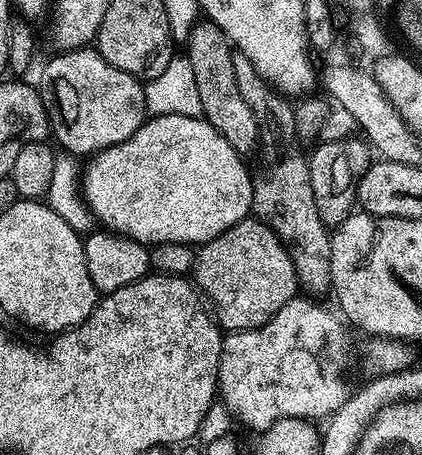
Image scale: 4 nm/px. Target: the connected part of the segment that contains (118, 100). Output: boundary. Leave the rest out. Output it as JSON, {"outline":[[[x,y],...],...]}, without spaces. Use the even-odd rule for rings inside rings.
{"outline":[[[95,48],[69,49],[57,54],[45,63],[38,80],[55,144],[68,155],[95,155],[130,139],[146,120],[144,85],[126,71],[106,63]]]}

